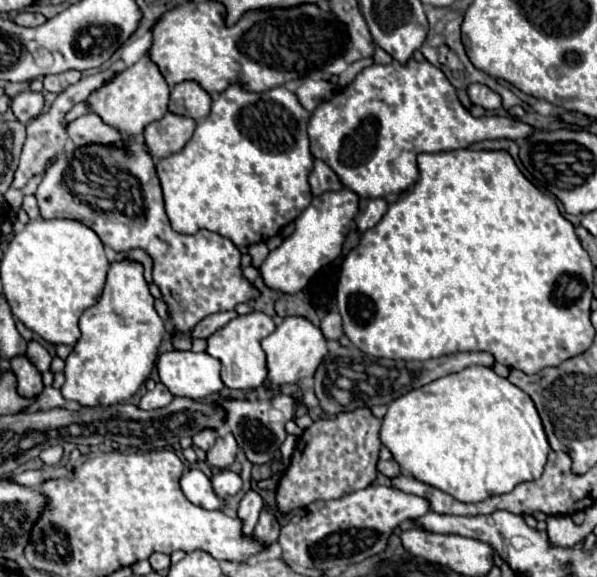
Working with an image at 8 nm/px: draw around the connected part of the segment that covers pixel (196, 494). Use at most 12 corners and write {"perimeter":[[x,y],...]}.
{"perimeter":[[199,468],[181,476],[181,490],[189,502],[219,510],[209,478]]}

